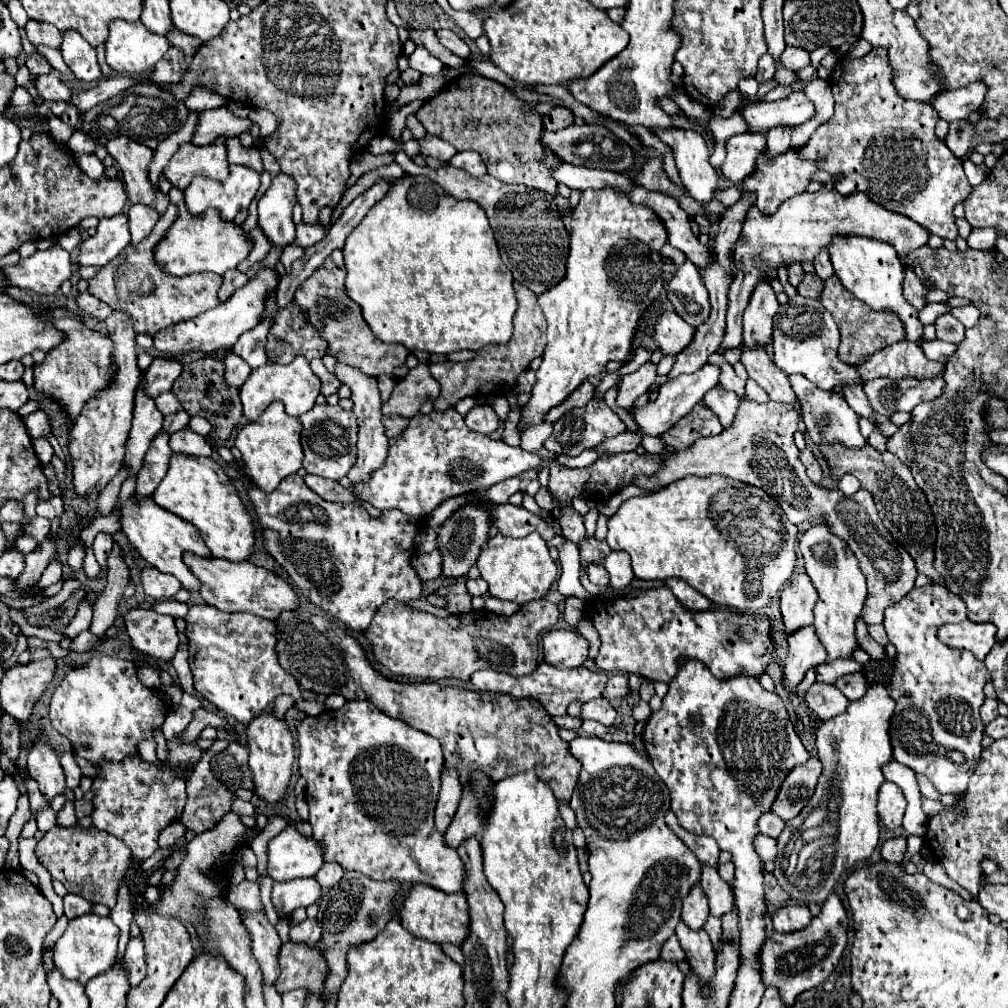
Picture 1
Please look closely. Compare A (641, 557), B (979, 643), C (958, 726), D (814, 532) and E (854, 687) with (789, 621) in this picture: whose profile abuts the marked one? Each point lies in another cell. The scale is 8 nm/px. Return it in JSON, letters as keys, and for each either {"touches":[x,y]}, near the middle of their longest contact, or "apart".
{"A":{"touches":[785,585]},"B":"apart","C":"apart","D":{"touches":[816,594]},"E":"apart"}

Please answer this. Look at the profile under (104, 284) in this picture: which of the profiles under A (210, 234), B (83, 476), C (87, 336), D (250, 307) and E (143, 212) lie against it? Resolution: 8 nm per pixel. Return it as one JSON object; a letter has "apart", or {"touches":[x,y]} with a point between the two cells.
{"A":{"touches":[158,243]},"B":{"touches":[128,316]},"C":"apart","D":{"touches":[186,320]},"E":{"touches":[149,234]}}

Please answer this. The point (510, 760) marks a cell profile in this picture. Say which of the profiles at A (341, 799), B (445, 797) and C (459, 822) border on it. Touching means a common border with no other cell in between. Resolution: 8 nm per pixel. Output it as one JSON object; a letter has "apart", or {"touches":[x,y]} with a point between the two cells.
{"A":{"touches":[404,722]},"B":{"touches":[457,773]},"C":{"touches":[481,773]}}

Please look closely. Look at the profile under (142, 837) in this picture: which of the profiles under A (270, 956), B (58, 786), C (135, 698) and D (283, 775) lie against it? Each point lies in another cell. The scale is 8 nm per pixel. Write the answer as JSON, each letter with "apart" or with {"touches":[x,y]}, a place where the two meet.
{"A":"apart","B":"apart","C":{"touches":[118,761]},"D":"apart"}

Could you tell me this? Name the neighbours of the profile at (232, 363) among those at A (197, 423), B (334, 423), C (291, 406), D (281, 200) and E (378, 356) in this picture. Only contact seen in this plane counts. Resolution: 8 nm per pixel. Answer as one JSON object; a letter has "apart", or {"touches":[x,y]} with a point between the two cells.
{"A":"apart","B":"apart","C":{"touches":[246,379]},"D":"apart","E":"apart"}

